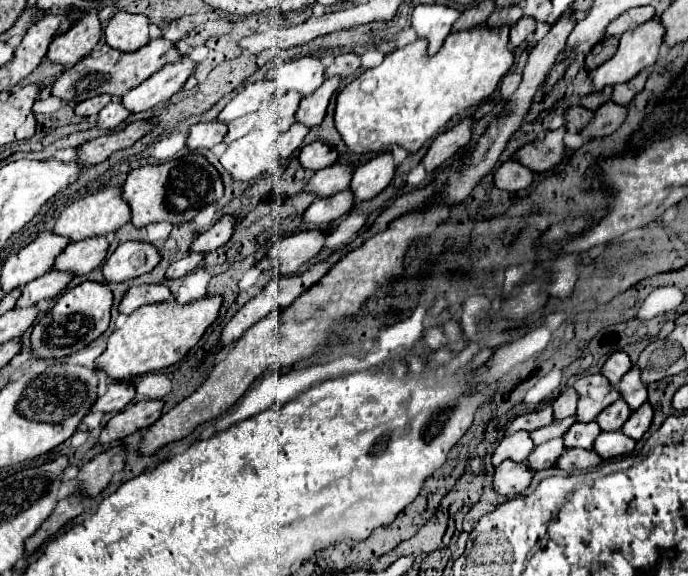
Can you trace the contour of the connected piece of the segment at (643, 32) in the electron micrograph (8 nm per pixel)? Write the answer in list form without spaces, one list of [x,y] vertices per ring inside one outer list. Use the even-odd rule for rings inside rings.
[[[653,18],[643,26],[625,32],[617,54],[599,66],[593,74],[593,90],[603,90],[607,84],[621,84],[635,78],[643,68],[655,64],[655,56],[659,52],[663,38],[663,26]]]

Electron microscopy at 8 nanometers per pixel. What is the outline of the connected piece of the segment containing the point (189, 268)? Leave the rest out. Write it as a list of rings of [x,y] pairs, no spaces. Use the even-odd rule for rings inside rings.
[[[187,254],[185,258],[181,258],[181,260],[177,260],[177,262],[173,262],[169,266],[167,278],[183,278],[185,274],[193,272],[195,268],[199,268],[201,260],[203,260],[203,254]]]

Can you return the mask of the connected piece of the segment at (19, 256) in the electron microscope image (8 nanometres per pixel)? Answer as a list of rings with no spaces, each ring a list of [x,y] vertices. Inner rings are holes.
[[[53,232],[39,234],[29,246],[11,254],[1,270],[1,288],[9,294],[15,288],[23,288],[27,282],[41,278],[53,268],[55,256],[67,246],[67,238],[59,238]]]

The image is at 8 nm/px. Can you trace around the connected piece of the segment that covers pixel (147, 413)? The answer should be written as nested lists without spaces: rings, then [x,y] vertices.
[[[143,400],[127,406],[119,414],[115,414],[103,428],[99,442],[109,444],[113,440],[121,440],[135,430],[151,426],[163,414],[163,400]]]

